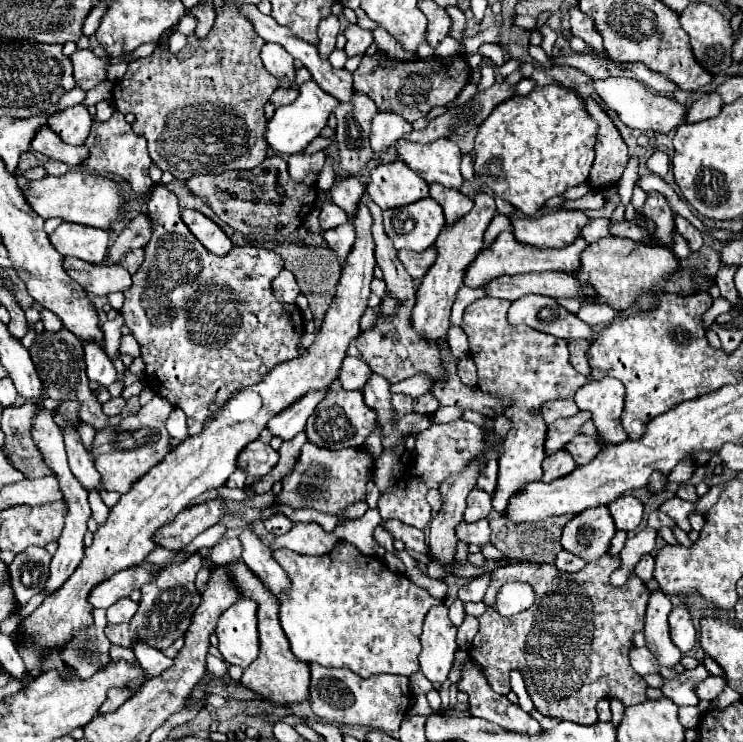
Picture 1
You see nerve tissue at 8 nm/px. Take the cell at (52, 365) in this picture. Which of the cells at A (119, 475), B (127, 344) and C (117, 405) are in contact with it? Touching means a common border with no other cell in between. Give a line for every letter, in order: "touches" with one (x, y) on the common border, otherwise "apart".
A: touches (109, 425)
B: apart
C: touches (107, 414)

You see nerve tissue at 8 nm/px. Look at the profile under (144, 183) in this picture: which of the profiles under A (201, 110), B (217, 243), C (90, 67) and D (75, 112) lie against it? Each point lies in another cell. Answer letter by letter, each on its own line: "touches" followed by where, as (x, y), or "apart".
A: touches (146, 142)
B: apart
C: apart
D: touches (89, 133)

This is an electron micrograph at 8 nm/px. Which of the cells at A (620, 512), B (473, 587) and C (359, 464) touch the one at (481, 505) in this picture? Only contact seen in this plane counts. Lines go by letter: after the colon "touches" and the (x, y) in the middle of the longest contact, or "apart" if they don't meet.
A: apart
B: apart
C: apart

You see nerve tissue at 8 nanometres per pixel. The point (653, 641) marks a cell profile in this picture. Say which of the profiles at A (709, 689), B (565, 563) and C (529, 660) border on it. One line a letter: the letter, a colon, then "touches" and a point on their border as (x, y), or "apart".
A: apart
B: apart
C: touches (645, 610)

